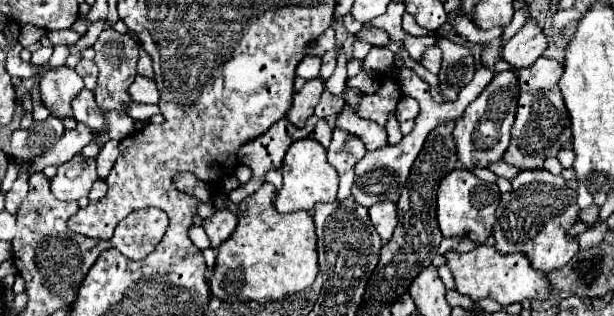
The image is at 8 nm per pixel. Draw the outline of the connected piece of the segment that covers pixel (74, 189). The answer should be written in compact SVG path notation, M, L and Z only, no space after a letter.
M77 154L71 162L57 168L57 174L51 178L51 194L57 200L79 200L89 194L95 180L95 158L83 158Z

